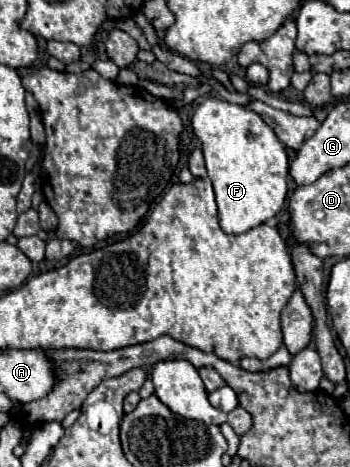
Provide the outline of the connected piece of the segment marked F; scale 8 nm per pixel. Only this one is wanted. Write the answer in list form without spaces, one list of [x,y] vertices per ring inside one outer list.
[[[210,97],[194,111],[192,129],[202,141],[208,177],[216,193],[218,221],[224,233],[244,233],[282,211],[288,195],[288,155],[272,127],[258,113]]]

